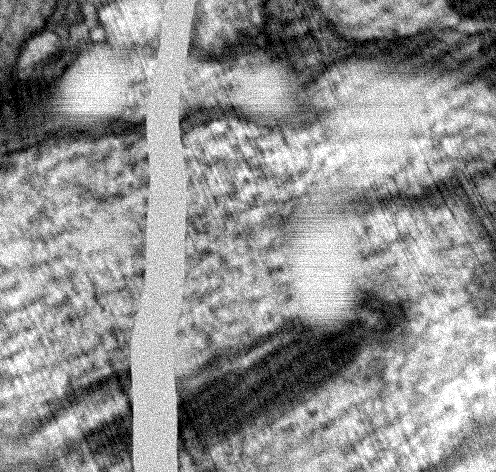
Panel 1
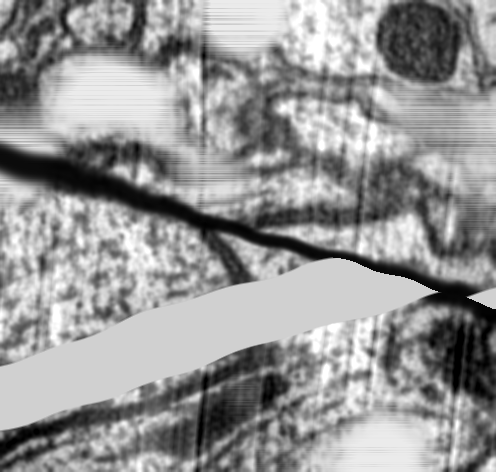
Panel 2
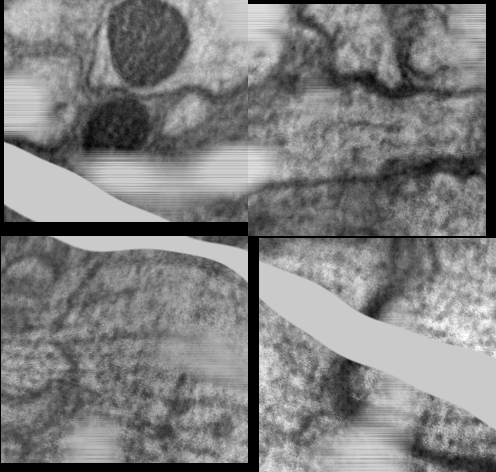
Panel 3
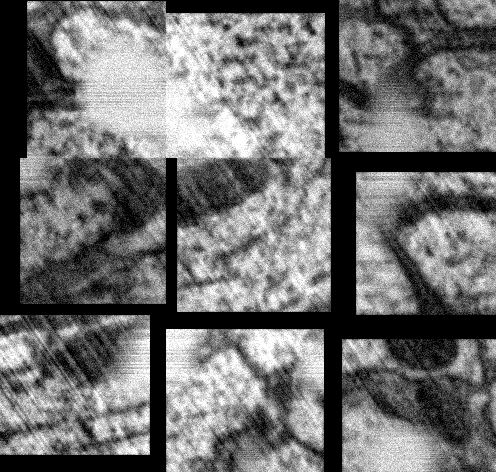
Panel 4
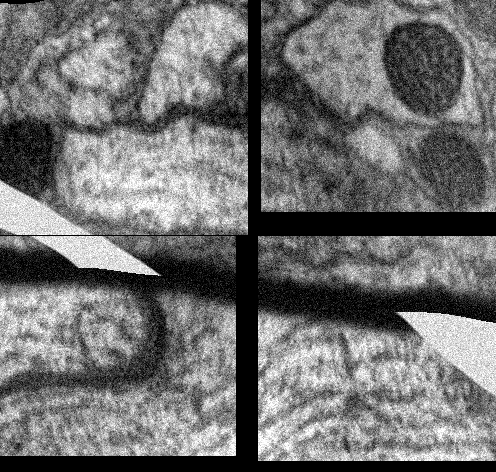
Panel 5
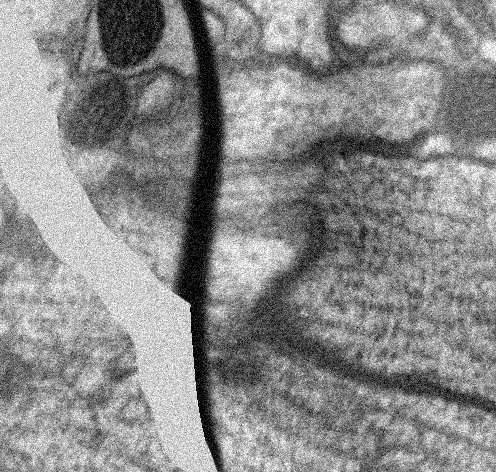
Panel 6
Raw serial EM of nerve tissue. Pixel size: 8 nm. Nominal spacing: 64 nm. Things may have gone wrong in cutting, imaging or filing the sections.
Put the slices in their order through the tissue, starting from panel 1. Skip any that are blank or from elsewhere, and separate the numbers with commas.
1, 4, 2, 6, 3, 5

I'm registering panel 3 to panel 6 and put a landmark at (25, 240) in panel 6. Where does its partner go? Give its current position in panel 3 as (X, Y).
(76, 291)

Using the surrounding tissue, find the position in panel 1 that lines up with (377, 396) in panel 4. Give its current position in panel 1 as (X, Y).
(442, 55)

